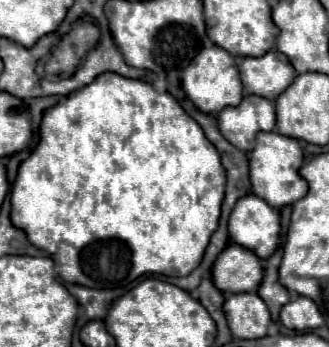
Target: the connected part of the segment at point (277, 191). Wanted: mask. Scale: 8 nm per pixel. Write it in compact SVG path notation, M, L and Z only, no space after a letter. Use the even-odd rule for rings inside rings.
M260 131L256 135L256 147L250 153L250 183L254 195L258 195L260 199L264 199L276 209L296 203L308 191L306 181L298 175L300 165L302 165L302 147L296 139L284 137L276 131L270 133Z

